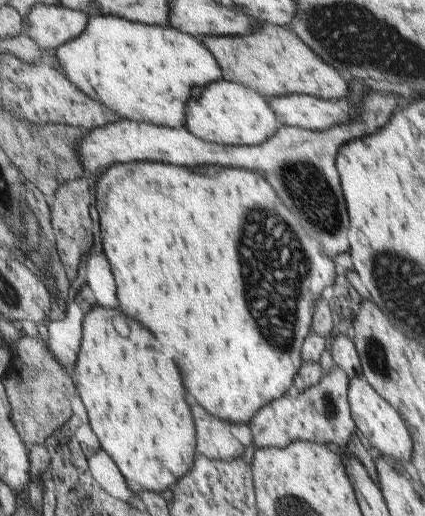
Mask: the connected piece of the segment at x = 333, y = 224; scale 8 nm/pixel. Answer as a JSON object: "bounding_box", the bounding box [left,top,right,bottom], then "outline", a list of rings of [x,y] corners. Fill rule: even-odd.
{"bounding_box":[76,89,403,256],"outline":[[[368,89],[363,95],[354,97],[356,100],[356,116],[354,120],[346,121],[346,124],[334,125],[324,130],[304,130],[293,126],[279,125],[273,136],[256,146],[222,146],[221,144],[204,142],[189,133],[184,127],[171,129],[148,124],[147,122],[141,123],[121,119],[114,124],[83,132],[83,137],[79,139],[76,150],[86,170],[87,177],[96,175],[101,178],[103,172],[106,172],[109,168],[114,168],[117,164],[128,164],[129,162],[140,162],[141,160],[167,164],[173,163],[173,165],[183,165],[183,167],[221,165],[221,167],[245,167],[245,169],[257,171],[269,181],[269,185],[275,189],[275,193],[279,195],[283,205],[297,217],[297,221],[303,223],[303,229],[323,245],[327,255],[335,256],[338,253],[347,251],[349,245],[347,245],[347,211],[345,211],[345,203],[341,199],[337,171],[333,167],[334,157],[343,144],[375,133],[389,119],[389,115],[395,111],[394,107],[400,98],[403,98],[401,94]]]}

